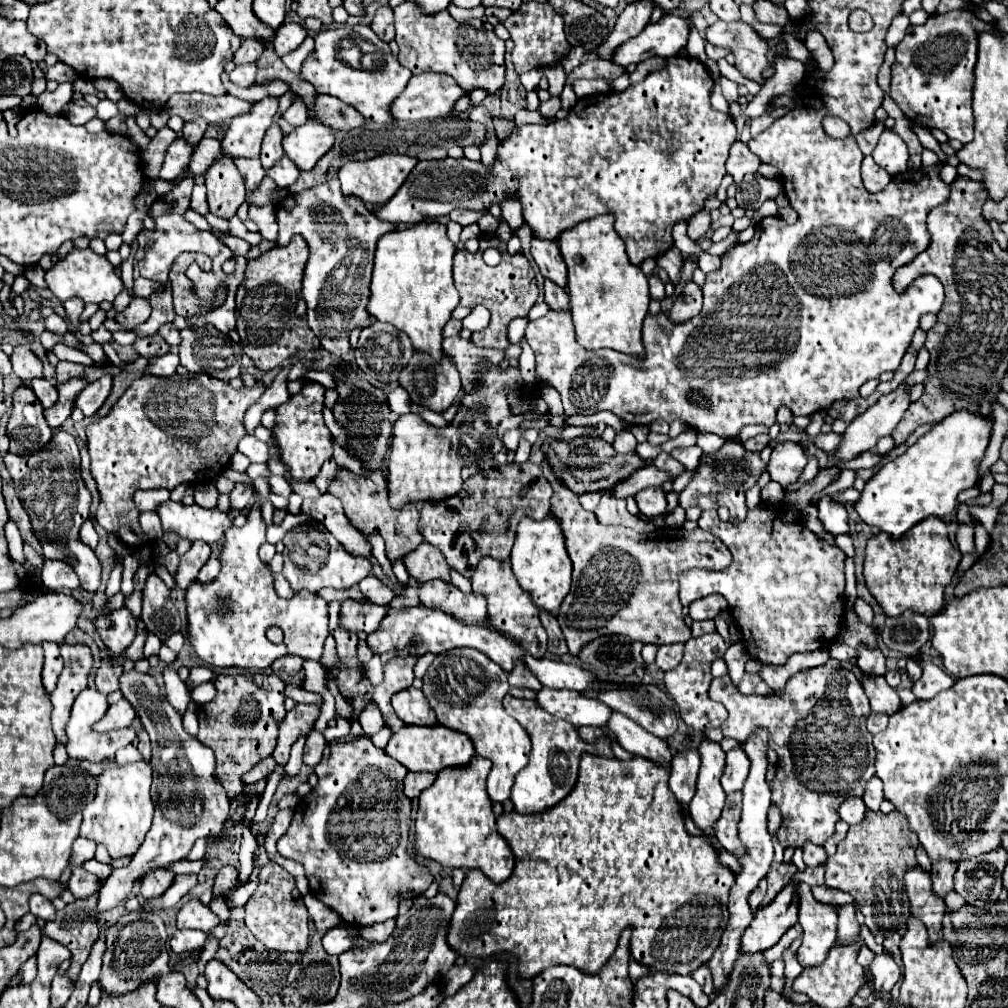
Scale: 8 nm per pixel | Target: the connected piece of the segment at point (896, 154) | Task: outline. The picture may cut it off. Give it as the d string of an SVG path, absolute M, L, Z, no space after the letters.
M884 129L884 133L880 135L880 141L878 141L872 157L890 175L898 175L898 173L904 173L908 169L906 143L890 129Z

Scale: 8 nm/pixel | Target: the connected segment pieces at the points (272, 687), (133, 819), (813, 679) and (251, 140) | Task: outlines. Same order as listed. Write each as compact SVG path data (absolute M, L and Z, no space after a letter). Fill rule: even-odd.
M254 673L254 675L216 675L212 679L214 687L216 687L216 697L214 701L210 701L210 705L200 705L198 707L198 723L200 723L200 731L198 731L198 741L202 741L204 745L212 747L216 753L216 777L222 783L222 787L226 789L228 797L234 799L242 793L242 775L248 773L254 765L258 765L264 757L272 755L274 747L276 747L276 739L278 739L278 725L282 723L286 709L284 709L284 689L286 683L278 677L278 675L264 675L264 673ZM232 731L236 733L234 737L238 739L254 739L254 743L232 743Z
M112 763L100 777L98 777L98 789L96 789L96 799L86 805L84 809L84 821L80 825L80 835L88 837L96 843L102 843L108 847L108 853L112 859L120 859L126 855L134 855L138 845L142 843L144 835L148 833L154 817L154 803L150 801L150 777L152 777L152 767L150 765L124 765L118 767Z
M830 659L826 665L812 667L794 675L788 681L788 687L778 693L780 699L756 699L754 695L742 695L732 685L728 675L712 681L710 697L720 701L728 709L728 719L722 725L724 737L732 737L738 743L742 743L754 733L756 727L764 727L770 733L768 745L778 753L780 769L784 771L784 777L778 777L776 771L776 779L770 785L772 801L782 811L782 827L778 829L782 847L788 845L802 847L804 841L822 845L834 833L834 825L840 819L838 815L840 803L850 795L862 795L864 785L874 775L872 735L866 729L866 717L870 715L870 705L860 679L854 673L842 669L838 661Z
M268 95L256 101L250 113L234 117L222 139L222 155L258 157L264 133L272 125L276 113L278 113L278 97Z

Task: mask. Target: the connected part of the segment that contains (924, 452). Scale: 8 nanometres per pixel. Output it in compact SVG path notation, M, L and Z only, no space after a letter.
M964 409L950 413L950 417L920 437L904 455L876 471L856 501L860 519L898 539L930 515L950 515L956 509L958 493L974 487L978 481L978 467L988 449L992 427L992 417L978 417Z

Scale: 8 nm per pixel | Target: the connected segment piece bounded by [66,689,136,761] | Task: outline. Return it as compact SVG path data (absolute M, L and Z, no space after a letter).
M84 689L74 705L72 705L72 711L70 711L70 719L66 723L66 735L68 735L68 743L66 743L66 751L72 759L88 759L88 761L102 761L104 757L110 757L114 761L114 755L116 755L116 749L128 745L134 741L136 737L136 731L132 727L115 730L112 732L100 733L92 729L92 725L106 713L108 709L108 701L106 701L106 695L102 695L100 691L96 689Z

